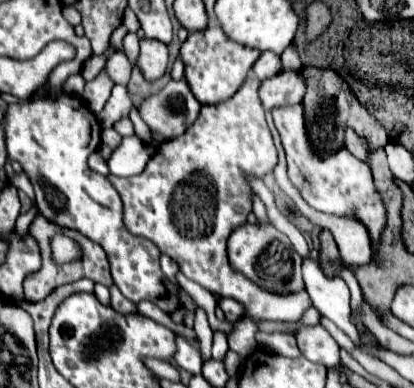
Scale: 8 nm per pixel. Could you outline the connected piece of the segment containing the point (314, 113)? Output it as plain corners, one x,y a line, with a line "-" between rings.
307,67
303,69
305,81
307,81
307,93
303,97
303,109
305,109
305,127
311,147
319,155
333,155
333,151
345,147
345,127
347,125
361,125
361,139
369,143
369,147
385,147
389,143
389,137
385,129
369,115
369,111
357,101
349,85
333,71
333,69
315,69

